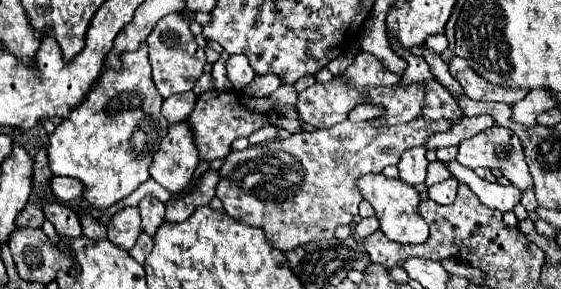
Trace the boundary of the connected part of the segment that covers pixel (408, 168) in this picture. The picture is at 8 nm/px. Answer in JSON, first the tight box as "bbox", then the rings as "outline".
{"bbox":[399,146,427,186],"outline":[[[417,146],[417,148],[409,148],[401,154],[399,160],[399,178],[409,184],[415,186],[419,182],[425,182],[425,174],[427,174],[427,158],[425,158],[425,146]]]}

